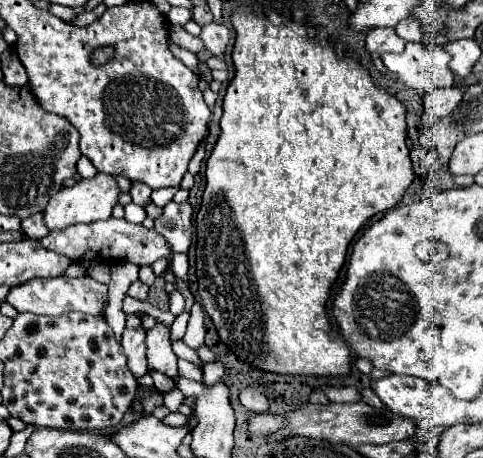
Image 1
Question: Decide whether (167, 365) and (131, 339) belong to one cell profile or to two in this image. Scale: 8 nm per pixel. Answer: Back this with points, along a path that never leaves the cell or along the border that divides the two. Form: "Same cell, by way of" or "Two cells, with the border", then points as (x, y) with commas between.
Two cells, with the border (146, 331), (146, 358), (149, 367)

